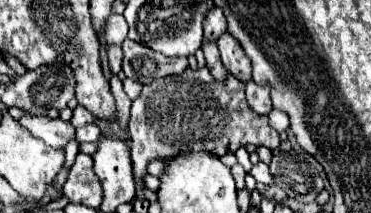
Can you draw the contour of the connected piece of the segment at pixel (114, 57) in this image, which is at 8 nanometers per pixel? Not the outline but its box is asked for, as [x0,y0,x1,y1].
[108,45,122,73]

